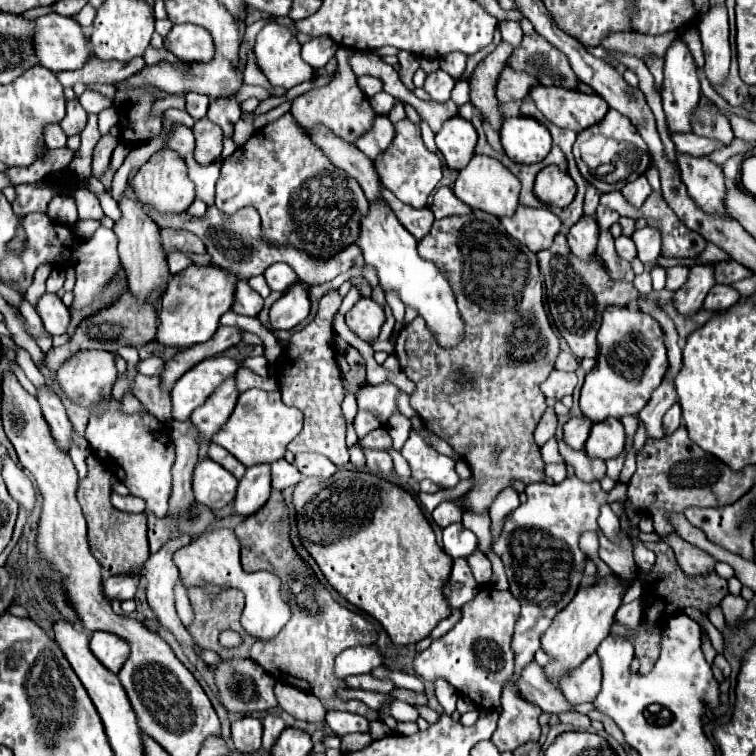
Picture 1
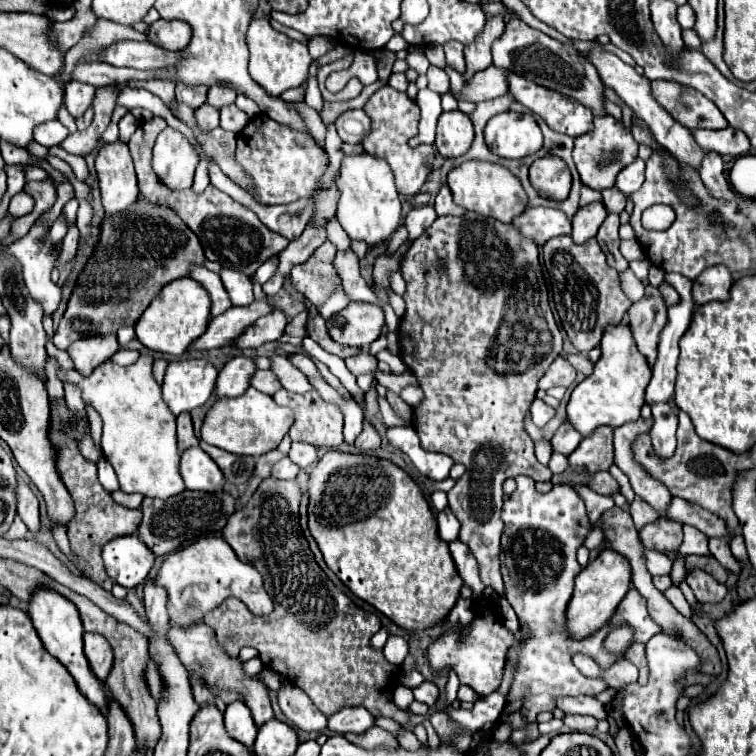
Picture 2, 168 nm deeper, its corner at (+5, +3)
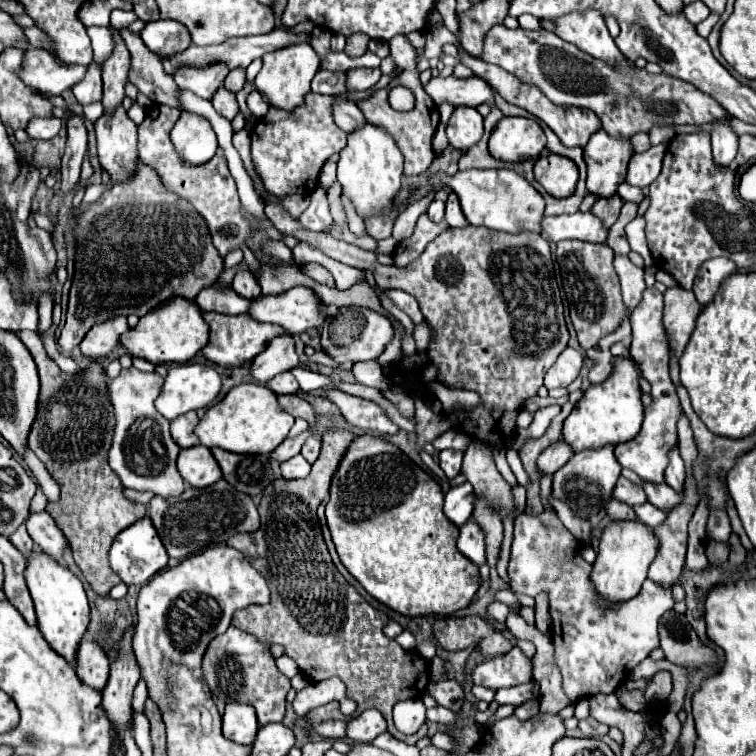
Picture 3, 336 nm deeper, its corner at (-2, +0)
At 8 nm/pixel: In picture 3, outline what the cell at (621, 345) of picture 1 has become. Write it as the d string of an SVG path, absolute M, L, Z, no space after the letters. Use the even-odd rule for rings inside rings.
M628 356L618 358L614 366L614 376L602 384L592 384L584 396L578 400L576 408L570 412L570 416L564 420L562 426L562 440L572 444L574 452L582 450L596 450L602 446L616 446L626 440L632 440L642 424L644 418L644 406L640 402L640 370L636 362Z

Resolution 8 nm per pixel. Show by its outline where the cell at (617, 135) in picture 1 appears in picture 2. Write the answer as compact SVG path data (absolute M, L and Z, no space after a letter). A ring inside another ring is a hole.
M601 115L601 117L595 117L593 131L575 139L573 161L577 165L581 181L595 191L603 191L603 189L615 187L615 177L609 177L609 175L619 173L623 167L627 167L631 161L635 161L637 151L639 151L639 143L633 139L631 131L623 125L623 121L619 121L611 115Z

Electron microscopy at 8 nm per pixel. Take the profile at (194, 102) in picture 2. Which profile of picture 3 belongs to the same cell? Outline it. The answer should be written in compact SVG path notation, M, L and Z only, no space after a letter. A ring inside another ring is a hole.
M214 64L214 68L176 68L172 78L180 88L210 100L228 72L230 68L226 68L226 64Z

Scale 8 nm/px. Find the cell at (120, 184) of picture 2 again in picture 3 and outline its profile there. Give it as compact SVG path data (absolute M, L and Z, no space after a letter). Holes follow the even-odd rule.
M120 104L114 112L104 112L94 126L102 168L108 170L112 182L126 180L136 170L136 124L128 118L124 106Z

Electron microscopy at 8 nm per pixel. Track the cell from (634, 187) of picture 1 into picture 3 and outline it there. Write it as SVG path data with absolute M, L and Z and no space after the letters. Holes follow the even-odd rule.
M658 144L642 154L634 154L628 162L626 182L632 186L640 186L640 188L650 186L660 174L664 152L666 152L666 144Z

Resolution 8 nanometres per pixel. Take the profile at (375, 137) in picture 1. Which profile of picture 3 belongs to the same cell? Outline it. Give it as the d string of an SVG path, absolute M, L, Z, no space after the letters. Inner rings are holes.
M334 98L334 122L344 132L354 132L354 130L358 130L362 126L364 116L362 116L360 108L352 100Z

